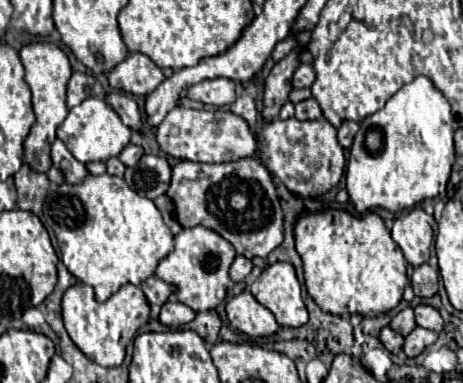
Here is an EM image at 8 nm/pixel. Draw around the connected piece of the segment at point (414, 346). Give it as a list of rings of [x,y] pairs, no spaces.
[[[417,326],[413,332],[409,332],[405,336],[405,344],[403,344],[403,352],[407,358],[415,358],[419,356],[427,346],[431,346],[437,340],[437,334],[433,330],[421,328]]]

